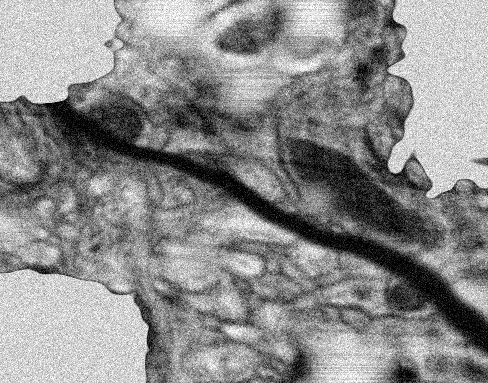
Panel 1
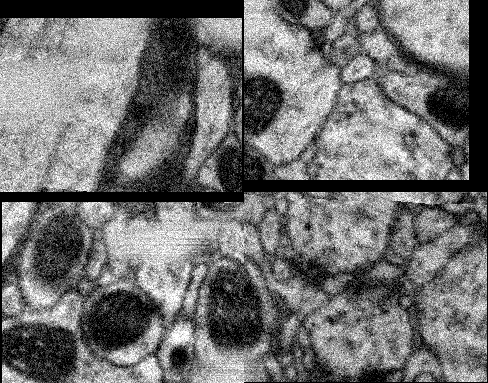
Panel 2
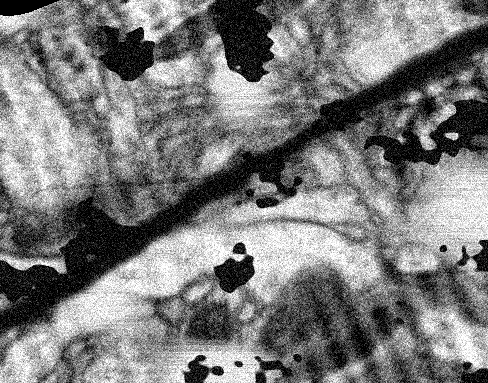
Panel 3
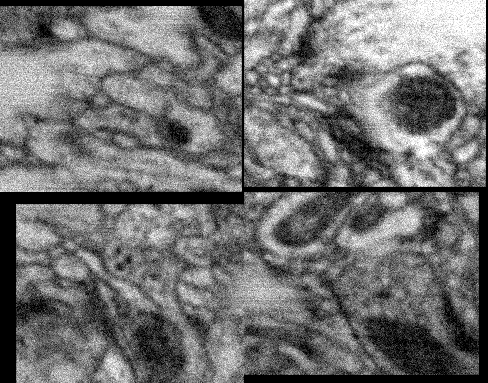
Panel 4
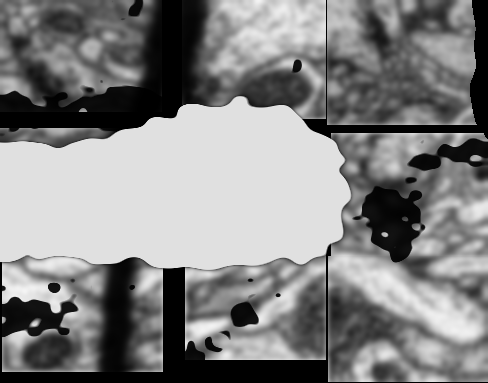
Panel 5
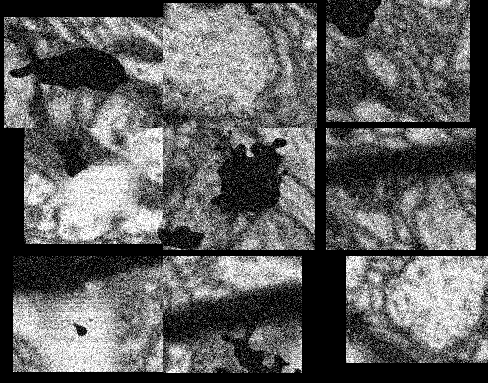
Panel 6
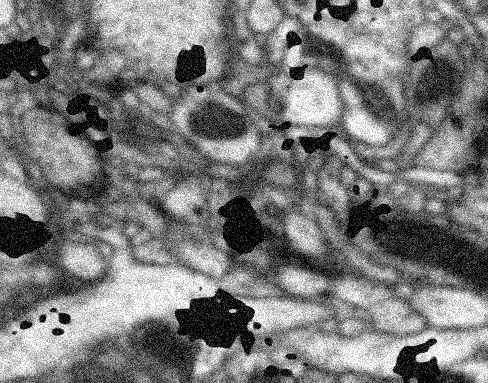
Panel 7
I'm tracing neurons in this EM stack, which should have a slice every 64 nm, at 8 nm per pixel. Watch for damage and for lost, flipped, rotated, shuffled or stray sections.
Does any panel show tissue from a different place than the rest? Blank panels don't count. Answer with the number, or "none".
2

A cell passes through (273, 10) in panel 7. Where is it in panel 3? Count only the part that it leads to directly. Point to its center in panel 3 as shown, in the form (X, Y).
(279, 43)

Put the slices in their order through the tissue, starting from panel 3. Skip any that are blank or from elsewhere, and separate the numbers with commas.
3, 6, 7, 5, 1, 4

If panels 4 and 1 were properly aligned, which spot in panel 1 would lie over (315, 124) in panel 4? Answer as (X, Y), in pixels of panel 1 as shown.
(27, 114)

